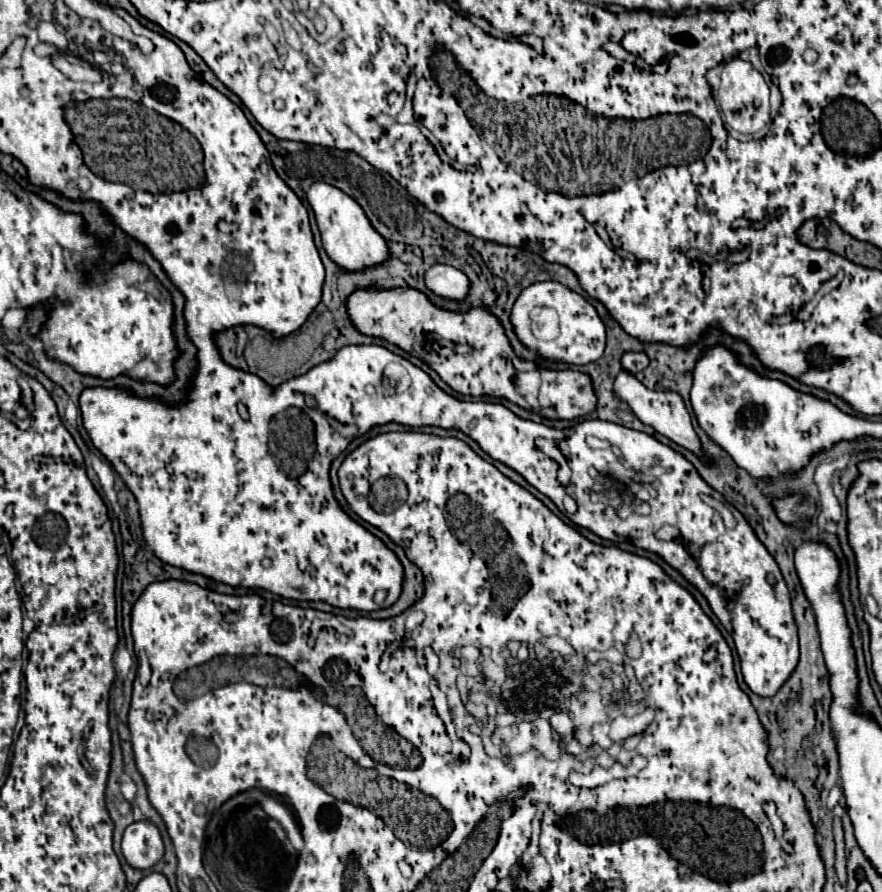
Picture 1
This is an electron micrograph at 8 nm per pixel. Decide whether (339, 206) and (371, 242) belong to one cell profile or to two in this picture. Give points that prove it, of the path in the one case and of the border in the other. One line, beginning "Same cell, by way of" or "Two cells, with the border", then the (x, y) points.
Same cell, by way of (355, 224)

